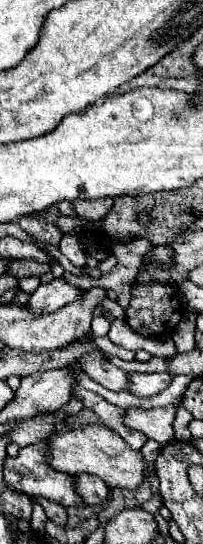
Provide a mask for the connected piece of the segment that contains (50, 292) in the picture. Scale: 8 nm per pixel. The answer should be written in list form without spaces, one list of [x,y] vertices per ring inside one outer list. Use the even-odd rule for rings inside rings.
[[[53,280],[49,284],[41,284],[27,300],[29,310],[37,310],[37,314],[53,314],[61,306],[77,300],[79,290],[65,280]]]

